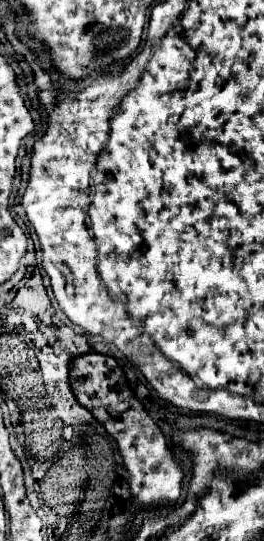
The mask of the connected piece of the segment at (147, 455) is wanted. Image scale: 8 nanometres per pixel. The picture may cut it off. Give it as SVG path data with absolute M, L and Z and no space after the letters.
M91 352L87 356L77 356L73 364L69 364L69 384L81 406L85 406L97 422L105 426L105 430L119 444L119 452L123 456L125 468L131 474L131 494L137 506L153 506L163 500L175 502L181 494L183 470L175 462L175 456L167 448L165 436L159 426L149 418L141 402L135 398L133 390L125 384L127 378L121 366L105 354Z

